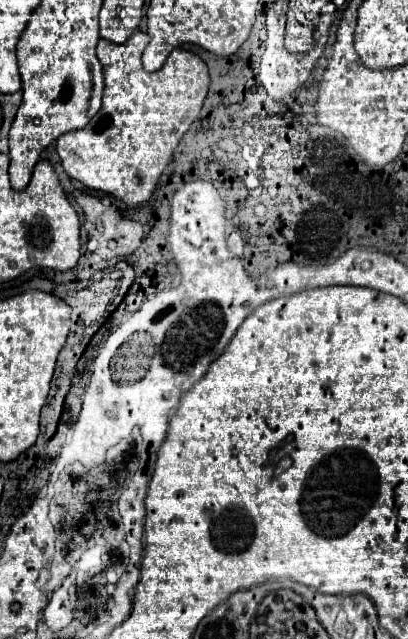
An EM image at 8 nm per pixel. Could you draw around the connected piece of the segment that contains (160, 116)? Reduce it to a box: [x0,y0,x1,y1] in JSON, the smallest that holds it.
[57,32,209,206]

